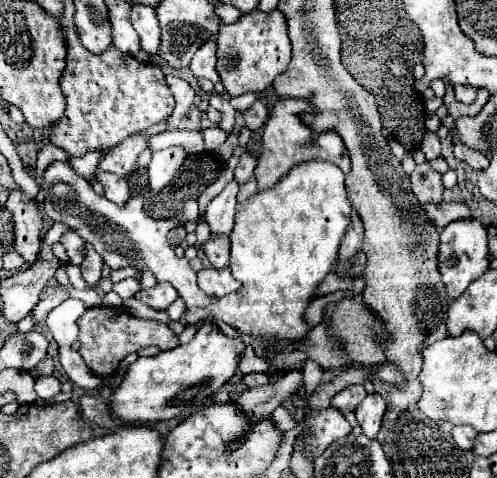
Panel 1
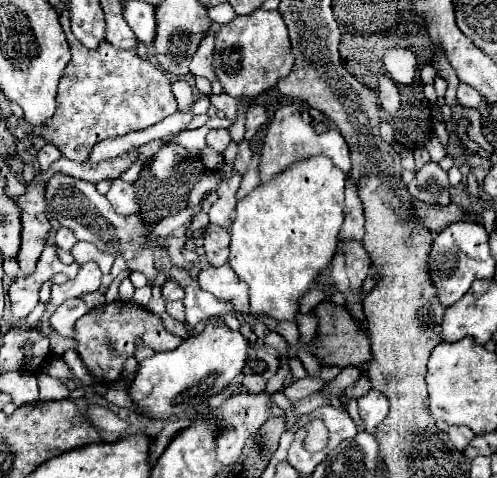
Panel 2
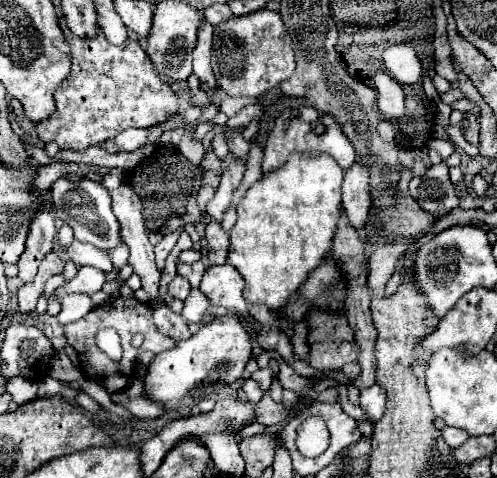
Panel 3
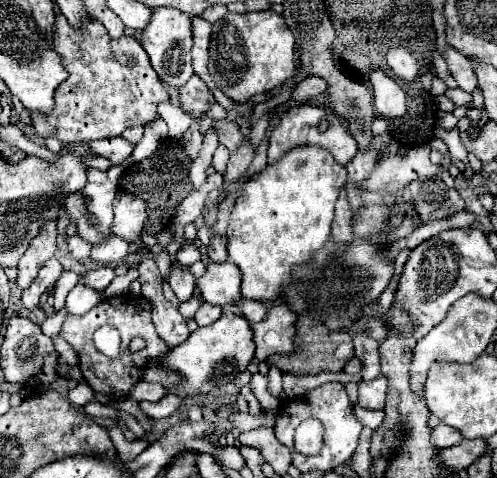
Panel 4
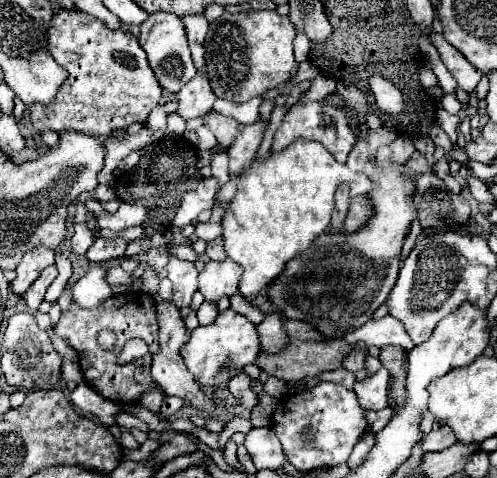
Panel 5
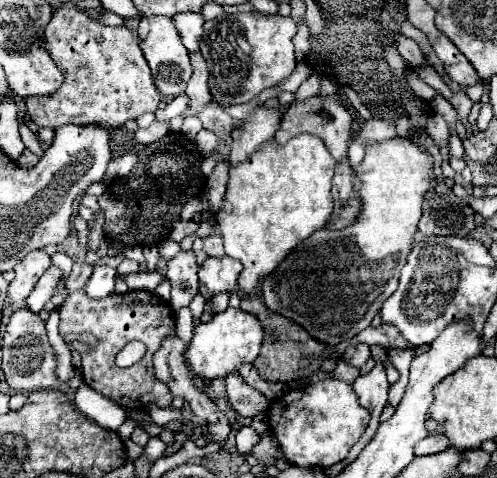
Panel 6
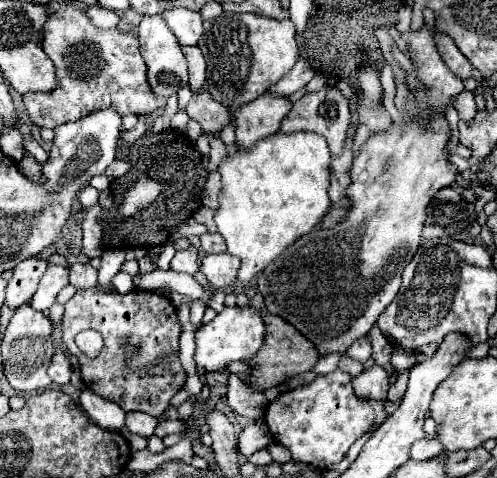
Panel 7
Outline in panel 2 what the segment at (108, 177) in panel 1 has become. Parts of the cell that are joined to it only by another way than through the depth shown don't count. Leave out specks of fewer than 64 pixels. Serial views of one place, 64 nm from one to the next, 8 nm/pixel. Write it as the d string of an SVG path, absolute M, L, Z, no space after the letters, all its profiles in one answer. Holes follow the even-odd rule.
M112 180L112 188L110 192L106 194L106 198L110 200L110 204L114 206L114 210L122 216L132 216L132 214L138 214L140 206L138 206L138 198L134 194L134 188L132 184L124 182L124 180Z

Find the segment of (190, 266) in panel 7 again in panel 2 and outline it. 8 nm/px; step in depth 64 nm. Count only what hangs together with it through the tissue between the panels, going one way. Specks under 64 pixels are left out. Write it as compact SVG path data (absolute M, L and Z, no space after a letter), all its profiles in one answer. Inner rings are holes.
M168 280L164 286L162 286L162 294L164 294L164 300L170 302L170 300L180 300L184 298L184 290L180 288L180 284Z

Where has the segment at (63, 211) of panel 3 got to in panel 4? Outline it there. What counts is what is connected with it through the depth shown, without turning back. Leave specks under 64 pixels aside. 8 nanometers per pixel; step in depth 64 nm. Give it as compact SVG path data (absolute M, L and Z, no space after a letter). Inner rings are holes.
M110 182L86 184L82 192L64 198L62 212L70 216L84 240L98 244L112 236L112 200L114 186Z

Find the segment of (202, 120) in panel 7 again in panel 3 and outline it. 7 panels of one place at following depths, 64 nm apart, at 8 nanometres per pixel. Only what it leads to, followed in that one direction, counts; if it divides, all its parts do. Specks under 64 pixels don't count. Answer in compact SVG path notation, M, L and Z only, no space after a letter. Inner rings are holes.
M224 130L224 136L226 136L226 140L228 140L228 148L230 148L230 152L232 152L236 158L246 160L248 150L250 150L250 144L242 138L242 134L236 132L236 130Z

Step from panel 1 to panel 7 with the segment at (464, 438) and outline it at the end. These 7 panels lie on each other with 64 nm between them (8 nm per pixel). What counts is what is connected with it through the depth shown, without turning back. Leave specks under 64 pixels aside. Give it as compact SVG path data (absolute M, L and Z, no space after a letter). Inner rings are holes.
M422 438L416 444L412 444L412 448L410 448L410 460L428 460L432 456L440 456L442 450L444 448L442 448L442 444L436 438L432 438L432 440Z

